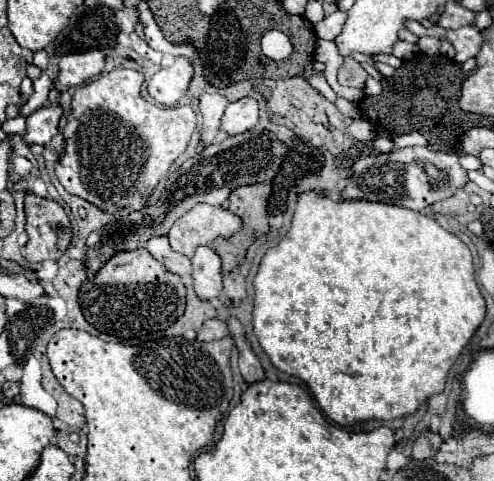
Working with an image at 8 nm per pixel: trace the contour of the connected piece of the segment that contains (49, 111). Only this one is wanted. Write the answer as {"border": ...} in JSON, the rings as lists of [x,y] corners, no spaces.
{"border":[[[55,105],[55,107],[43,107],[35,115],[29,115],[23,143],[25,145],[33,145],[33,143],[47,145],[51,141],[51,137],[57,133],[61,113],[63,113],[61,107]]]}

